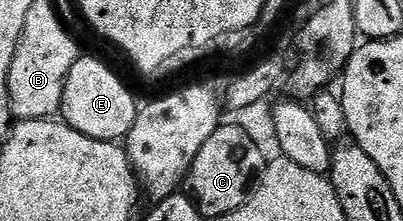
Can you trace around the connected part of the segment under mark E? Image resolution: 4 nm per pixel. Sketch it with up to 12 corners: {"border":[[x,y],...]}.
{"border":[[95,56],[73,62],[62,119],[94,140],[122,141],[137,103]]}

